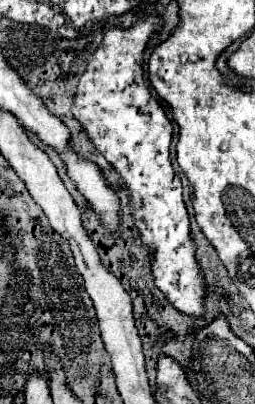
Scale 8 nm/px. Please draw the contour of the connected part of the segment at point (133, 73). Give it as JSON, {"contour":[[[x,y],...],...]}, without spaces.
{"contour":[[[149,16],[143,22],[137,22],[129,30],[119,30],[111,28],[105,32],[105,38],[101,46],[95,50],[93,58],[87,64],[87,70],[83,72],[77,92],[75,92],[75,106],[73,106],[73,116],[81,122],[81,126],[87,130],[89,138],[97,146],[97,150],[113,164],[113,168],[123,176],[127,188],[129,188],[129,198],[131,198],[131,208],[133,208],[133,218],[137,222],[137,228],[141,230],[141,240],[145,246],[151,246],[153,252],[153,276],[157,288],[167,296],[167,300],[183,314],[203,314],[203,274],[197,266],[195,260],[195,246],[191,240],[191,228],[189,228],[189,214],[183,204],[181,196],[181,178],[175,174],[171,160],[169,160],[169,144],[173,136],[173,126],[169,118],[165,116],[165,110],[157,102],[157,98],[151,96],[147,84],[143,82],[143,50],[147,46],[147,40],[151,38],[153,32],[159,32],[161,24],[159,18]]]}

